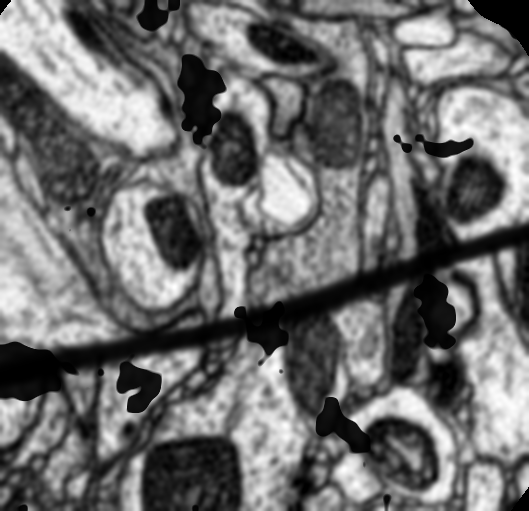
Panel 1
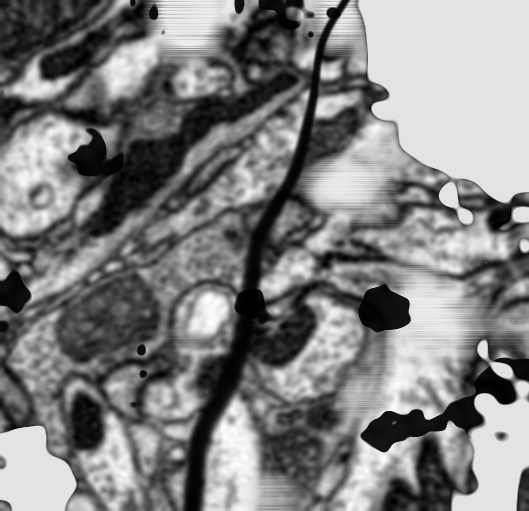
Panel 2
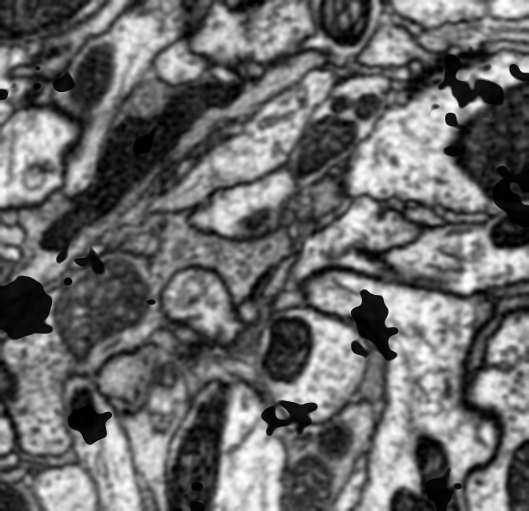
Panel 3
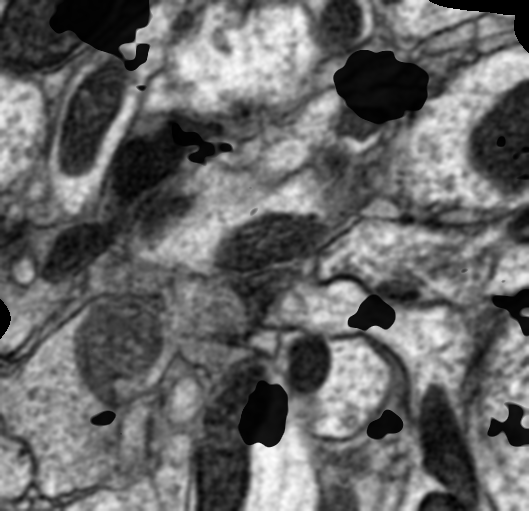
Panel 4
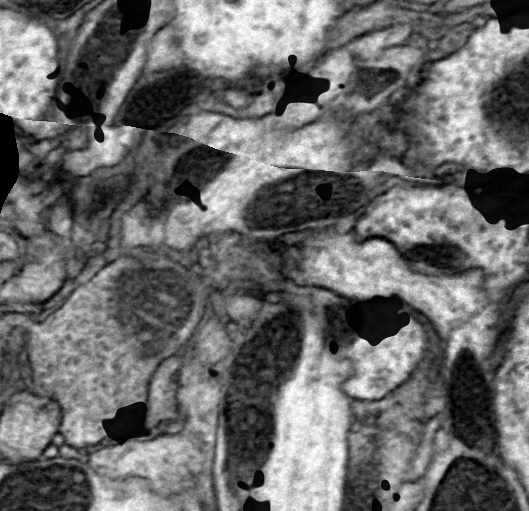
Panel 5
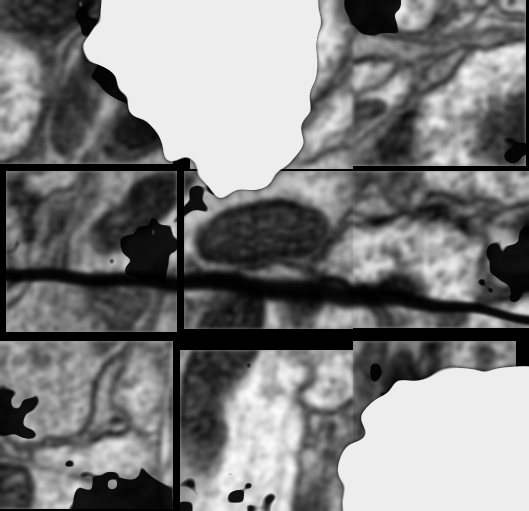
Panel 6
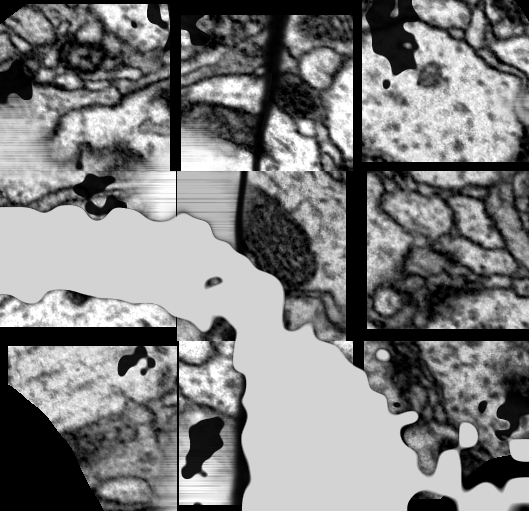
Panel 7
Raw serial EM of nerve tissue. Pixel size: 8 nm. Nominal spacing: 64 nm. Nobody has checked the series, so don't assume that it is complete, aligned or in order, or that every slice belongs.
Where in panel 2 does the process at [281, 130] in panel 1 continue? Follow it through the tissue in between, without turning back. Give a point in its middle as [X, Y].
[124, 387]

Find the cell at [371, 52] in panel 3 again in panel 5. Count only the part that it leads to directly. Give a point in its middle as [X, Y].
[369, 46]

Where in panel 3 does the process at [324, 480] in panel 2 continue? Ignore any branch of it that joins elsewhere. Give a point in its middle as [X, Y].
[346, 502]

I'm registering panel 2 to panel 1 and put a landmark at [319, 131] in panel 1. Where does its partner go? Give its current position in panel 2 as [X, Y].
[128, 326]

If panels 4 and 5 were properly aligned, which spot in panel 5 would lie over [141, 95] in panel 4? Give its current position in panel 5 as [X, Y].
[151, 45]

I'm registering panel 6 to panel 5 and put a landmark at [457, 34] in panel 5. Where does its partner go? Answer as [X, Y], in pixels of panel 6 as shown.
[444, 64]

